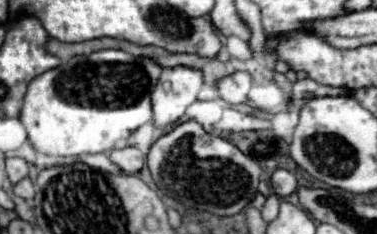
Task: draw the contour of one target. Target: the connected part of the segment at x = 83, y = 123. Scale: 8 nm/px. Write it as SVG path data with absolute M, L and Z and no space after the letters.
M101 49L91 55L73 57L67 63L45 71L29 83L19 121L27 129L35 151L51 157L71 157L83 153L101 153L125 141L137 127L151 121L151 93L161 75L161 67L149 57L133 57L125 51Z

